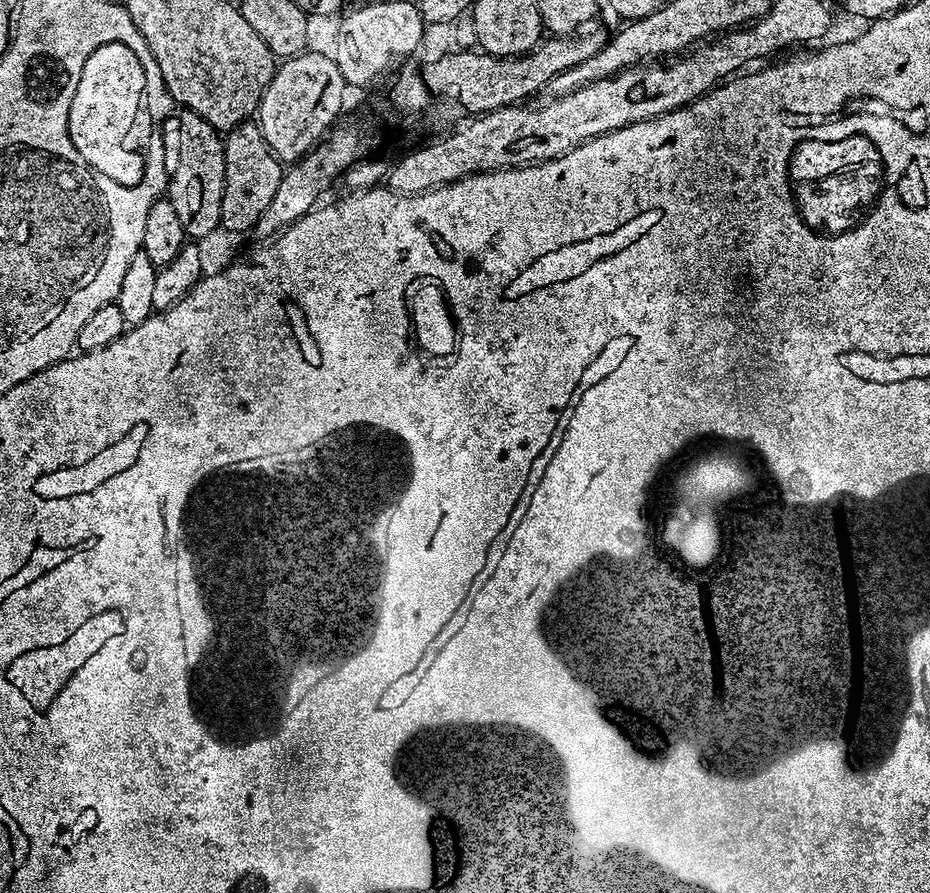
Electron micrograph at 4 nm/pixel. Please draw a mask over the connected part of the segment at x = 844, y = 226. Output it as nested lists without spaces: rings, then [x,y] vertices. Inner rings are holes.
[[[842,172],[830,174],[829,177],[818,179],[816,185],[810,186],[809,190],[790,192],[797,208],[800,210],[800,219],[804,229],[813,236],[819,236],[825,241],[831,238],[839,238],[841,234],[846,234],[850,238],[859,238],[862,230],[874,223],[874,218],[878,214],[878,202],[873,193],[864,192],[861,196],[856,196],[856,191],[860,188],[861,177],[856,174],[845,174]],[[832,179],[830,188],[824,188]]]

